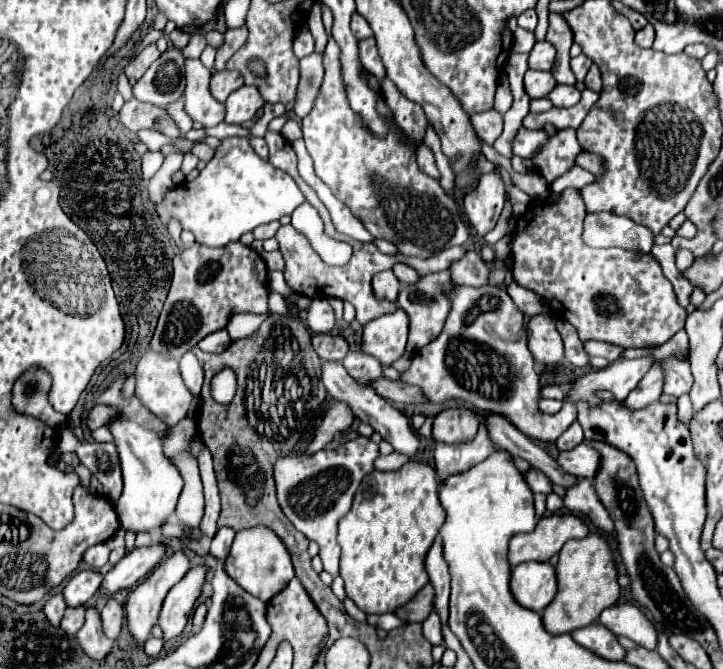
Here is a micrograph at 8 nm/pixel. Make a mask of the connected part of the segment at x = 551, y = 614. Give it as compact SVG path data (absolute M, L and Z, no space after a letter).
M588 534L580 540L570 540L560 552L560 560L556 564L558 570L558 594L554 602L542 612L542 622L552 634L572 632L576 628L590 626L598 620L604 608L616 604L620 596L618 584L618 568L614 562L614 554L610 542L604 534Z

